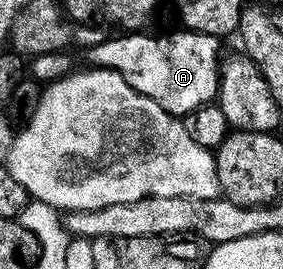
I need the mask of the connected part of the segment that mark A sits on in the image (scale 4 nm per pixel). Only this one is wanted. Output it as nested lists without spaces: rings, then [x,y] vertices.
[[[130,31],[125,35],[118,35],[122,37],[114,37],[111,41],[99,40],[97,43],[89,46],[88,53],[90,53],[89,64],[100,69],[115,69],[125,81],[136,91],[140,91],[140,95],[148,95],[148,99],[152,99],[156,103],[160,103],[160,107],[164,107],[164,111],[168,111],[174,117],[179,119],[185,118],[187,113],[191,113],[194,109],[199,109],[201,105],[211,104],[218,95],[218,79],[220,76],[220,56],[218,57],[218,45],[220,45],[219,38],[212,35],[204,35],[203,33],[196,33],[193,31],[181,31],[182,33],[162,33],[159,37],[149,37],[149,32],[146,31]]]

